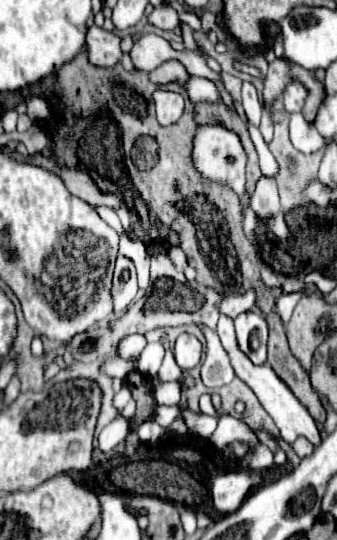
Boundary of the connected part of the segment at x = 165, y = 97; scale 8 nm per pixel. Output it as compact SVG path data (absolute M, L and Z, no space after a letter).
M155 90L153 100L155 100L155 106L157 106L157 120L163 126L171 126L183 116L185 100L183 100L181 94L169 92L169 90Z

